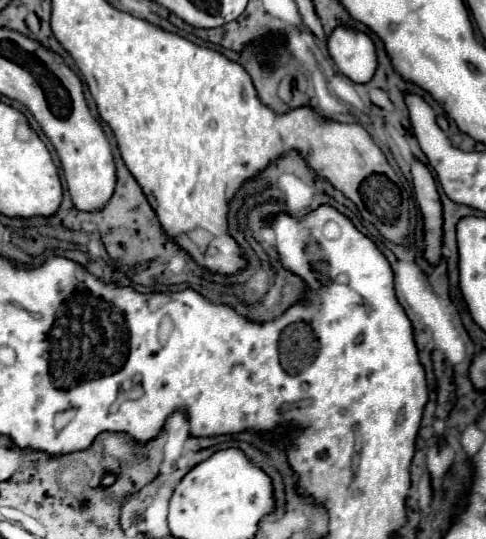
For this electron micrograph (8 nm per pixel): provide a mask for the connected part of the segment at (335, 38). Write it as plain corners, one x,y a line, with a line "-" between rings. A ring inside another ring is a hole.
337,27
327,39
329,55
337,69
353,83
367,83
377,69
377,53
371,37
351,27

